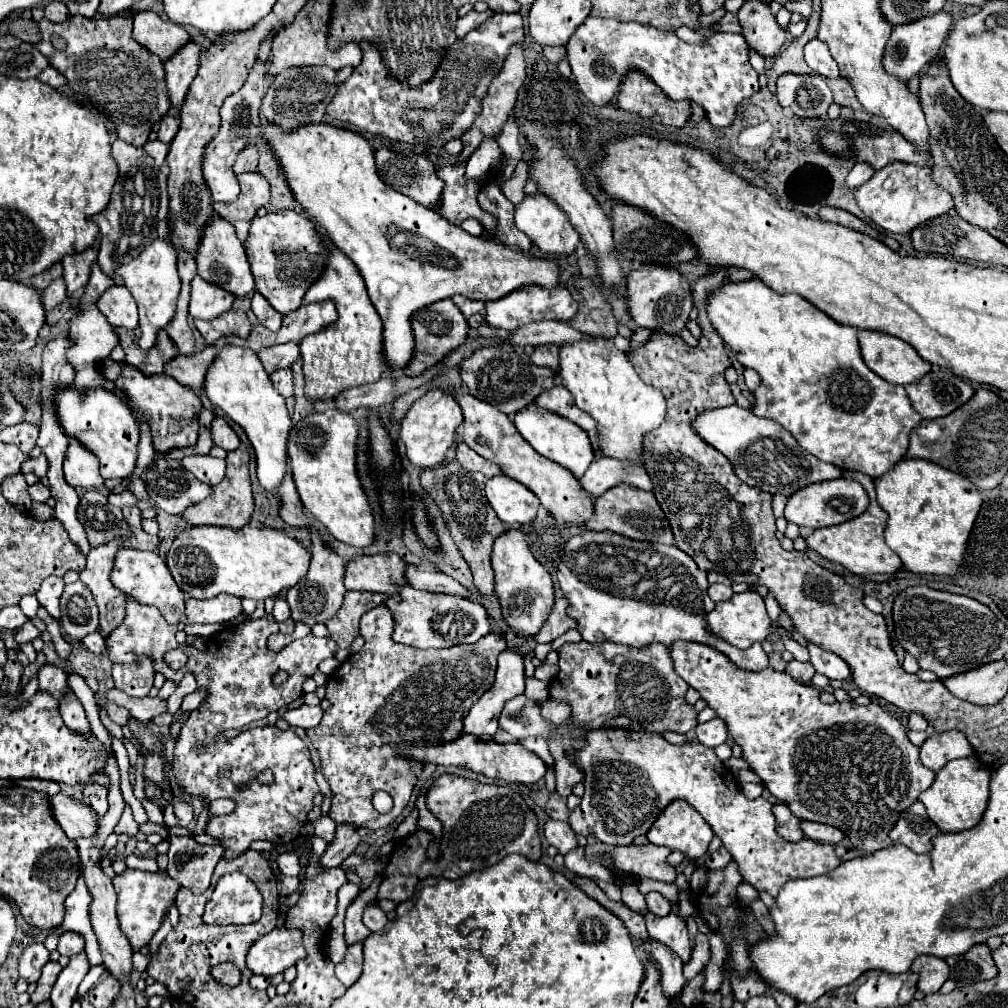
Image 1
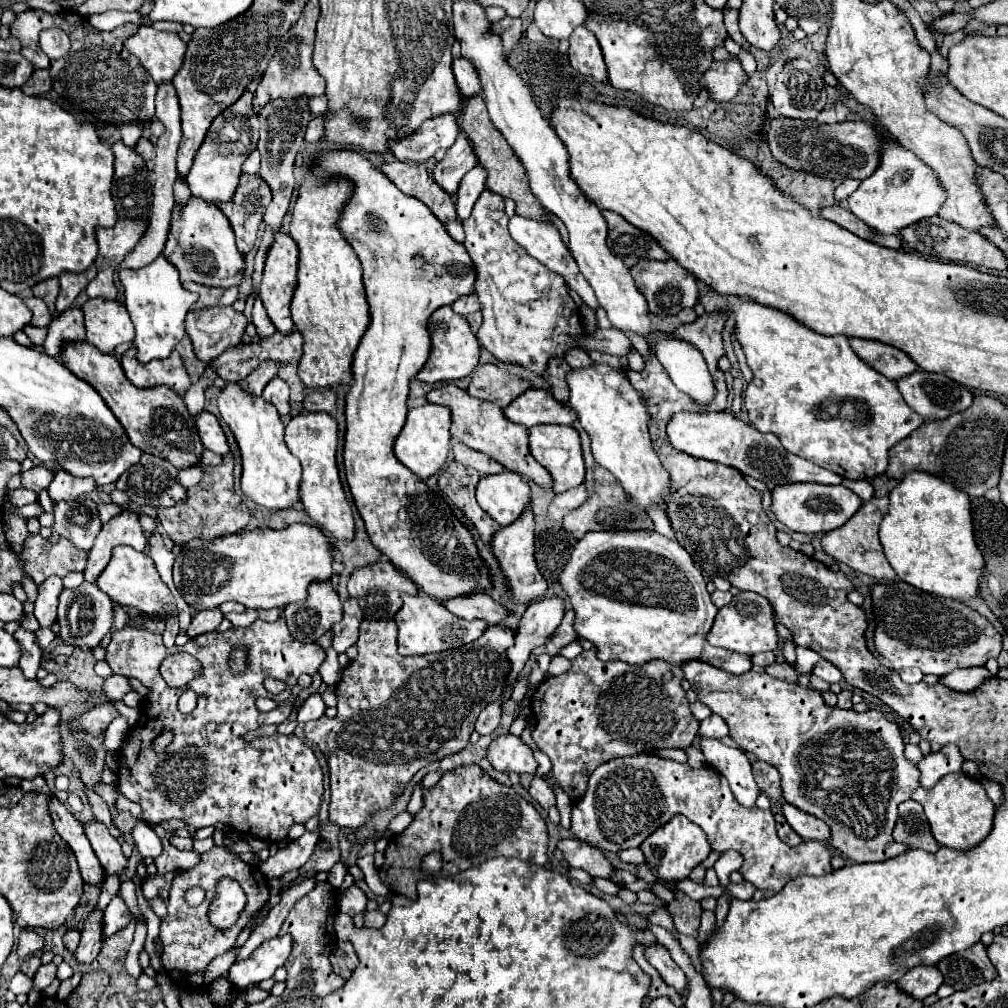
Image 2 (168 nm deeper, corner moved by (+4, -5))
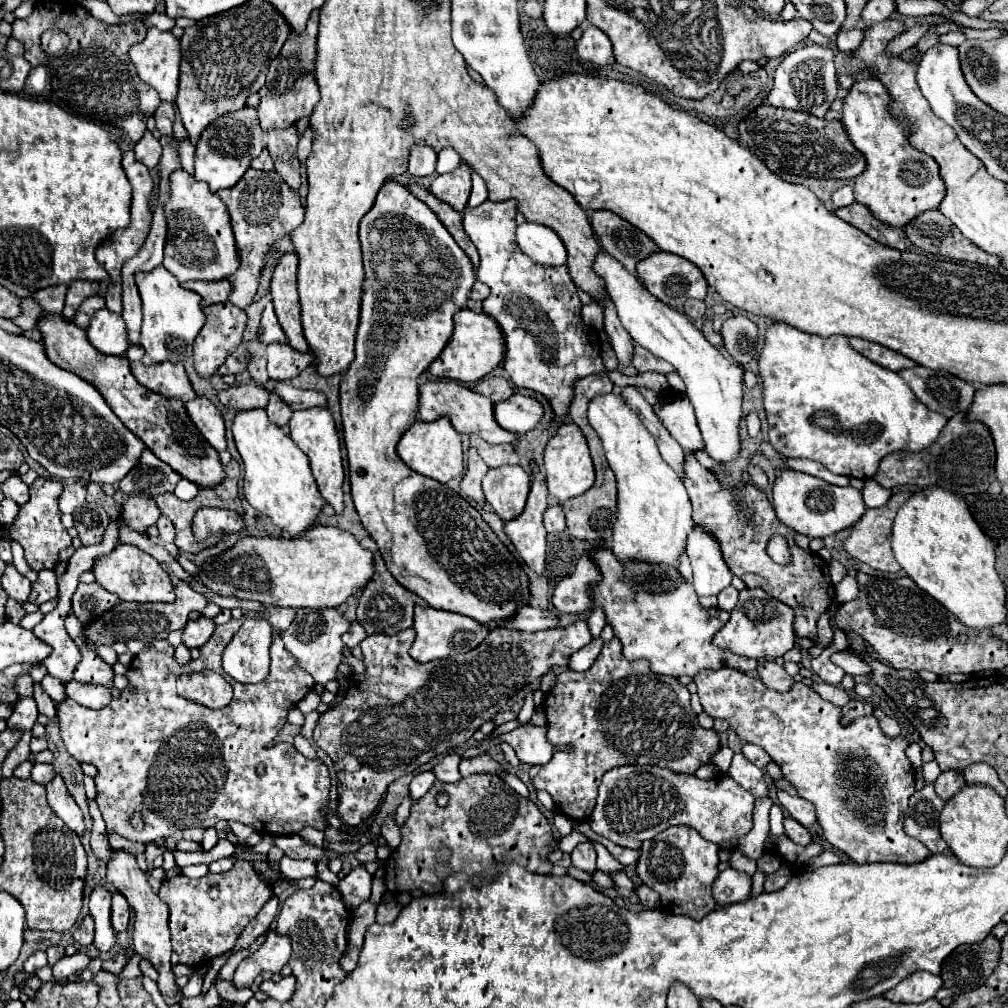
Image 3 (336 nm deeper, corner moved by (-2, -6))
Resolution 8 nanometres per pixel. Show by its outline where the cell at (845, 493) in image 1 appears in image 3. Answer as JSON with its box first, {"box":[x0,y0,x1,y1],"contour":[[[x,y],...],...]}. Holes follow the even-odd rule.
{"box":[773,470,865,538],"contour":[[[783,470],[773,486],[773,506],[777,518],[799,534],[809,538],[825,538],[839,530],[851,528],[865,512],[861,490],[853,486],[833,486],[815,476]]]}

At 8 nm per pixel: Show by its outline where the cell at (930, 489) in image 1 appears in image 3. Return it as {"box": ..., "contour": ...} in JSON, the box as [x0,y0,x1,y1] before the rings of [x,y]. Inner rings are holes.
{"box":[891,488,1005,628],"contour":[[[923,488],[899,510],[891,546],[907,576],[929,596],[957,614],[969,628],[993,628],[1005,620],[1005,586],[995,570],[993,542],[981,532],[963,498],[945,488]]]}

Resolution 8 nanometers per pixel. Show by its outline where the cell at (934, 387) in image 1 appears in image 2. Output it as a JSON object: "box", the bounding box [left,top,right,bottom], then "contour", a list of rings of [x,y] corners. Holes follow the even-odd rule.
{"box":[897,371,973,421],"contour":[[[913,371],[897,379],[905,403],[927,421],[947,419],[973,403],[973,393],[941,373]]]}

